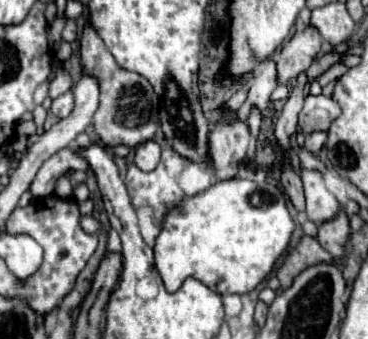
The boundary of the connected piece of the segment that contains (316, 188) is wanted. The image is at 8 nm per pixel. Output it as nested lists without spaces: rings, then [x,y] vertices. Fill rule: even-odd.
[[[303,169],[301,179],[303,179],[303,187],[305,187],[305,197],[307,197],[307,219],[317,225],[331,221],[341,211],[341,203],[325,187],[321,173]]]

